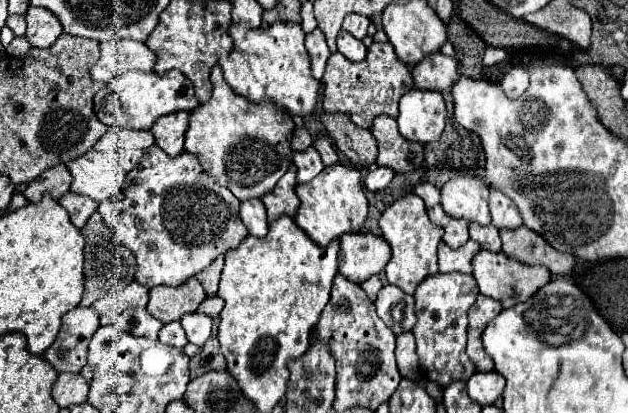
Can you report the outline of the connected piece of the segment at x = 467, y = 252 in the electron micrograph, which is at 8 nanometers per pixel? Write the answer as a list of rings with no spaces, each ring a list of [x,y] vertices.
[[[472,239],[466,241],[458,249],[450,249],[446,243],[440,243],[438,245],[438,267],[440,267],[440,273],[450,273],[450,271],[472,273],[470,261],[478,251],[480,251],[480,247]]]

